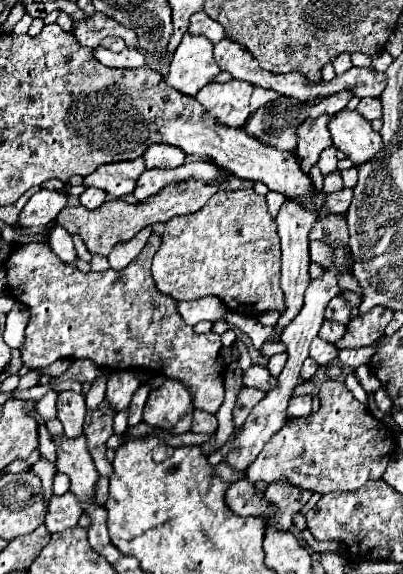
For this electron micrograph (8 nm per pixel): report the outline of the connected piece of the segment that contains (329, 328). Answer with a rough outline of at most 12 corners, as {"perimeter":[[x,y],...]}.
{"perimeter":[[335,321],[321,325],[319,337],[337,343],[345,333],[345,325]]}

